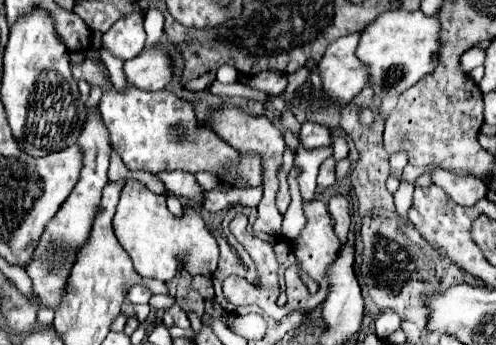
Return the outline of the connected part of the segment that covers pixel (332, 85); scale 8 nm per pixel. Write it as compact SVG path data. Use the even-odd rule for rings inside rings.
M349 34L335 40L321 62L317 64L317 74L323 82L323 94L329 106L331 102L351 102L365 86L367 86L367 68L357 60L355 48L359 42L359 34Z

